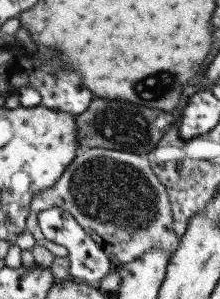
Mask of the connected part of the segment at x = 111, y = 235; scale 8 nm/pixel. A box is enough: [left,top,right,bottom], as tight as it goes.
[25,148,178,265]

